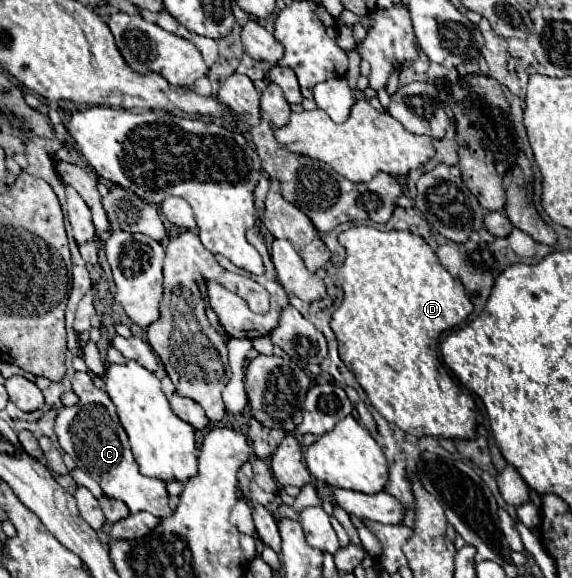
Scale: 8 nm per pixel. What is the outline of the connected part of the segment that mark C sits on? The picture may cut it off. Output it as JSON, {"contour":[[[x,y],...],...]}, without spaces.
{"contour":[[[76,371],[72,377],[72,389],[80,397],[76,407],[62,407],[56,417],[56,435],[62,449],[76,461],[76,467],[86,471],[102,487],[106,497],[124,501],[130,513],[148,511],[160,519],[170,517],[172,509],[168,505],[168,491],[164,479],[144,477],[138,463],[130,451],[126,431],[122,429],[116,407],[106,391],[96,389],[88,373]]]}

